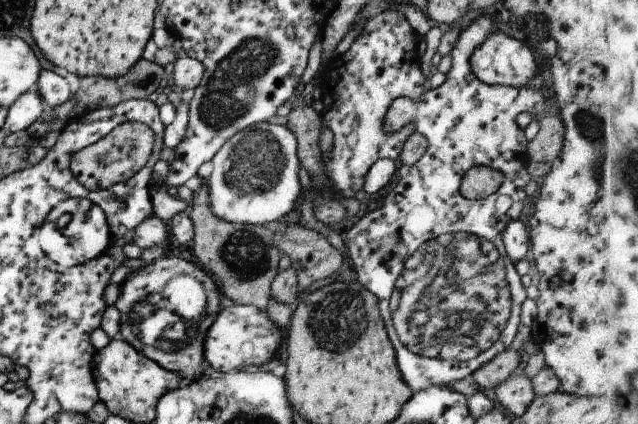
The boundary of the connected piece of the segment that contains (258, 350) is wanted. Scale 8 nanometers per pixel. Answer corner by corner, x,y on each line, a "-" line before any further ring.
238,304
229,305
221,309
214,318
212,325
207,329
203,339
203,360
217,372
218,375
242,370
245,367
257,367
260,363
267,363
269,359
278,355
284,346
284,338
280,337
281,331
276,324
267,318
265,312
258,311
252,306
241,306

